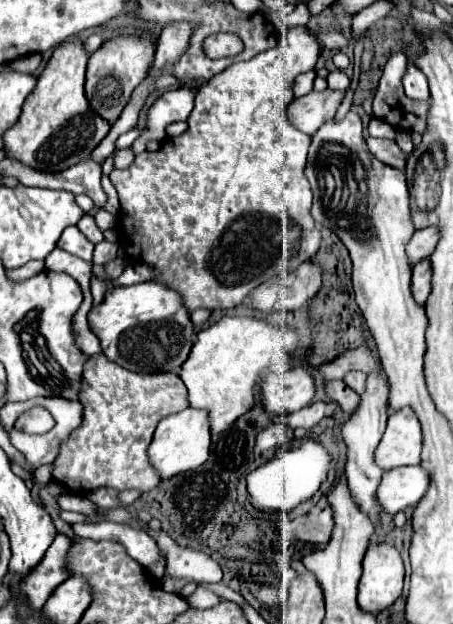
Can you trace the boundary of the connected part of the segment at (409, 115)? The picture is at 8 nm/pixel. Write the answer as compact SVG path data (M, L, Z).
M396 53L388 59L380 85L374 97L374 115L394 129L402 131L426 131L426 101L412 101L404 95L402 77L406 73L406 57L404 53Z

